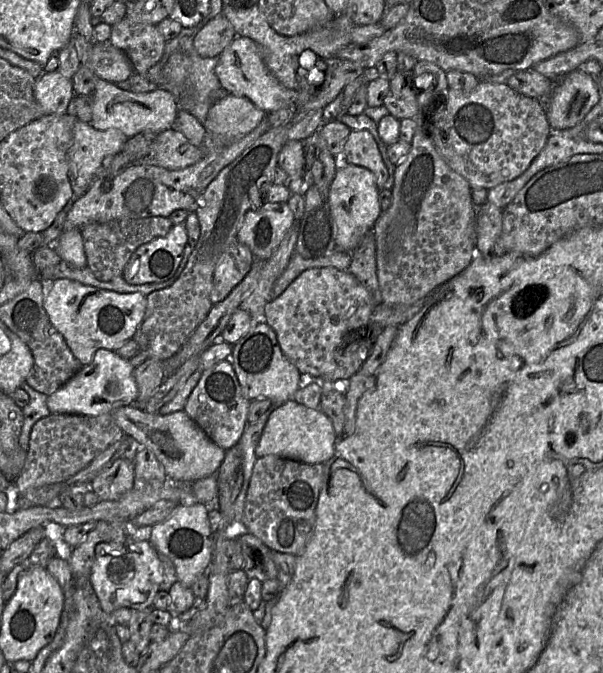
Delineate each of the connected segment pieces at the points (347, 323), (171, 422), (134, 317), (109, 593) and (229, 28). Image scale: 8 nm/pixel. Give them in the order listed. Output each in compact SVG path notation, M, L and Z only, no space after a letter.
M335 268L309 269L265 306L265 323L275 332L283 354L301 375L319 381L325 374L335 370L335 351L343 344L346 336L370 324L375 306L372 293L348 271Z
M130 405L118 407L109 414L123 431L123 436L132 437L151 451L172 480L194 482L209 477L215 474L224 459L225 450L215 444L183 410L160 415Z
M57 279L49 283L43 302L51 324L63 336L71 352L82 365L91 363L98 349L116 351L125 341L133 338L144 317L146 305L146 296L139 292L122 294L70 279Z
M127 535L124 541L104 542L97 546L90 582L106 614L122 607L131 610L152 608L162 581L163 567L159 553L149 541Z
M224 14L209 20L196 34L193 45L204 58L218 57L237 36L231 22Z

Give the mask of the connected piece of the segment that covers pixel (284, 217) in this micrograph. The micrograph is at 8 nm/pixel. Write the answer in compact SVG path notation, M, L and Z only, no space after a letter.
M265 202L256 210L248 211L237 232L237 240L246 245L256 260L267 261L277 250L295 217L287 203Z

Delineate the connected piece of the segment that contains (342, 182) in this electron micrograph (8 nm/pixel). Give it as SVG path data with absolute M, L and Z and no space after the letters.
M340 164L330 186L329 205L336 227L335 243L338 250L356 250L382 213L377 180L370 170L353 164Z

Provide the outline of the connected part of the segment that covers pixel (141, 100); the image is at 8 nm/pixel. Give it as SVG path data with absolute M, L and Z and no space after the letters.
M97 77L92 93L93 108L90 124L97 130L117 129L128 138L141 133L160 133L174 125L179 104L168 90L157 88L147 93L134 93L119 89L116 84Z

